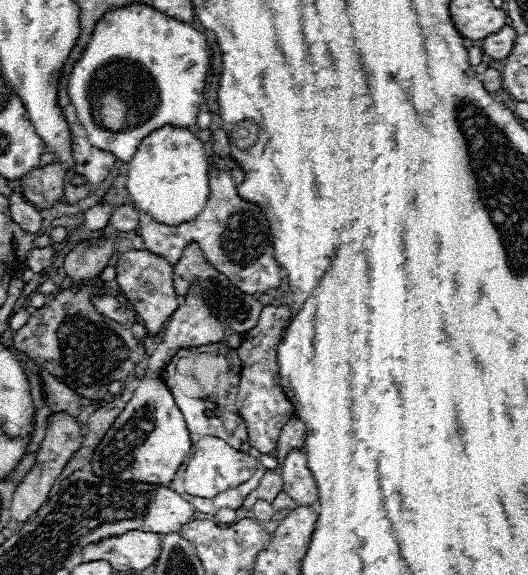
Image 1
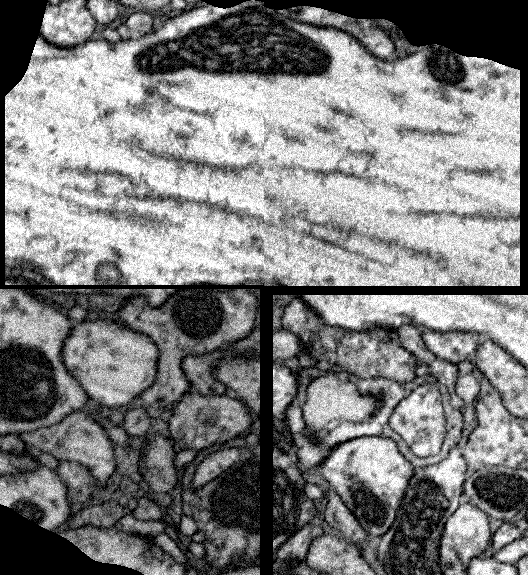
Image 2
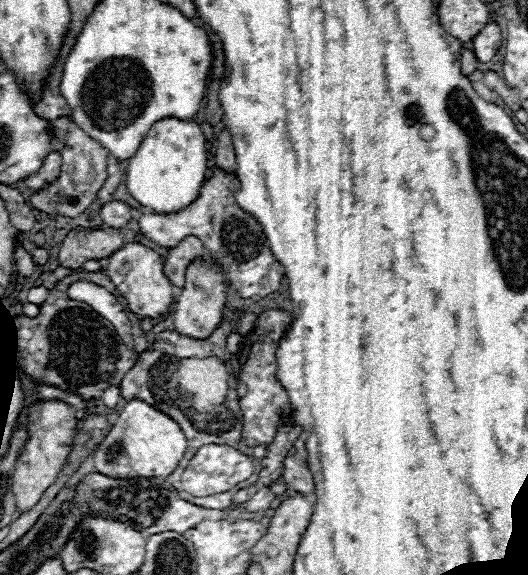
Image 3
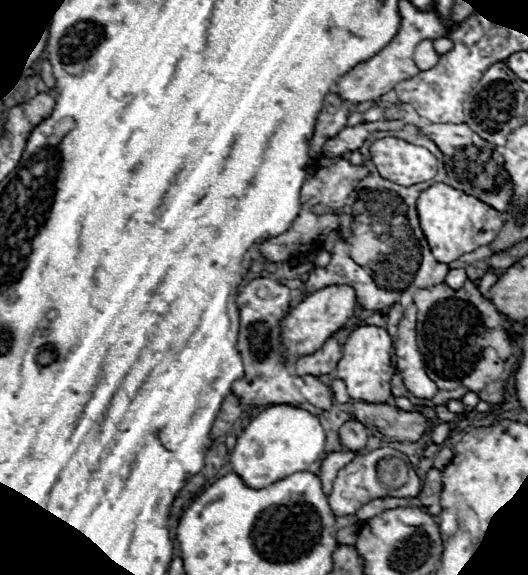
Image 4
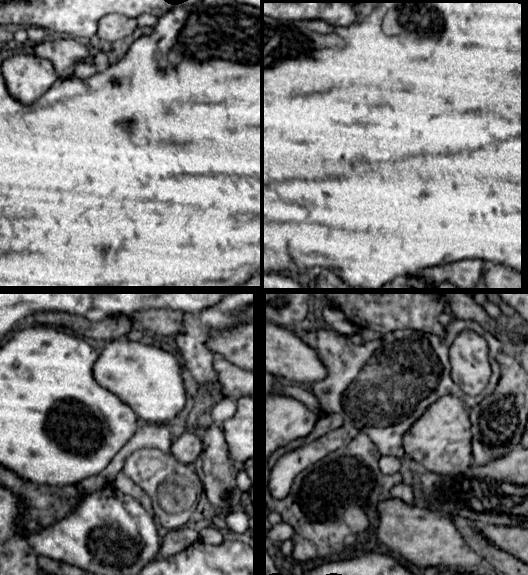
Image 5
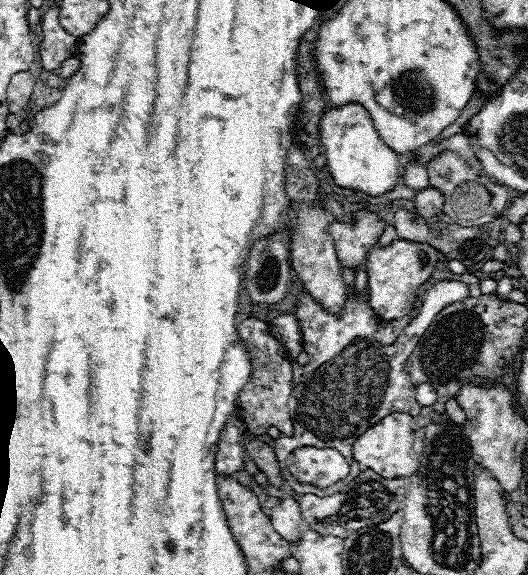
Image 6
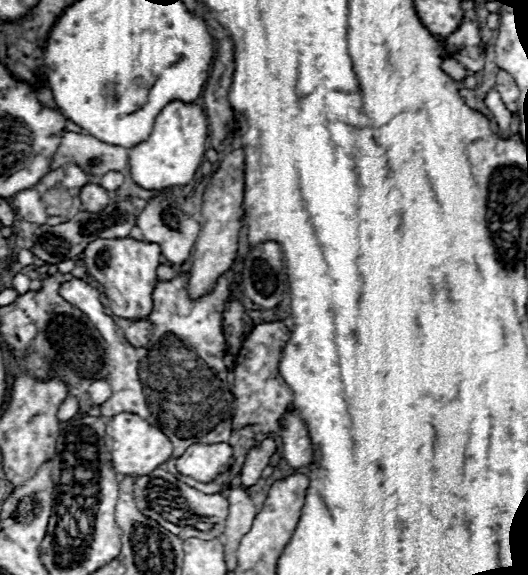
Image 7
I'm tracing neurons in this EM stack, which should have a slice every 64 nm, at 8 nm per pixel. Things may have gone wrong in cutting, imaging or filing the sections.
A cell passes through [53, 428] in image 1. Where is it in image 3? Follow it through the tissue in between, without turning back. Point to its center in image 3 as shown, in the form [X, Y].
[52, 424]

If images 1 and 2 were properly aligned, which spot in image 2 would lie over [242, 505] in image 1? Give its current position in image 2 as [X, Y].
[462, 407]

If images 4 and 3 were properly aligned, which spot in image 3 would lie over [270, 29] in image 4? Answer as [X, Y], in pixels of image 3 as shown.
[397, 509]

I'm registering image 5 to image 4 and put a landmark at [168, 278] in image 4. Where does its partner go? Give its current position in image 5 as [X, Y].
[253, 197]

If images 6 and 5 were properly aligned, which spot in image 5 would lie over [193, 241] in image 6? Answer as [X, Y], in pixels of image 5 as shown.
[248, 213]

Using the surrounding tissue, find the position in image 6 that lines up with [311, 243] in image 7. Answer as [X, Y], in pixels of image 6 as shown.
[216, 243]

